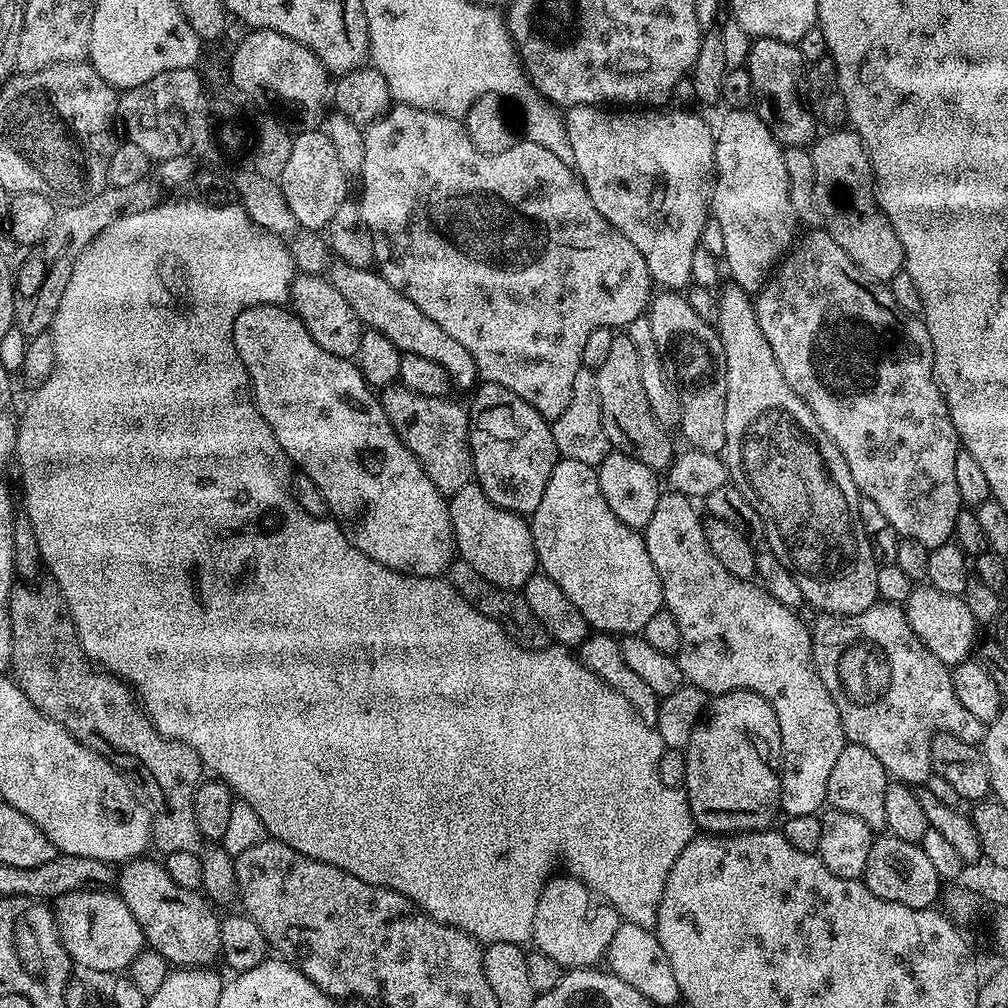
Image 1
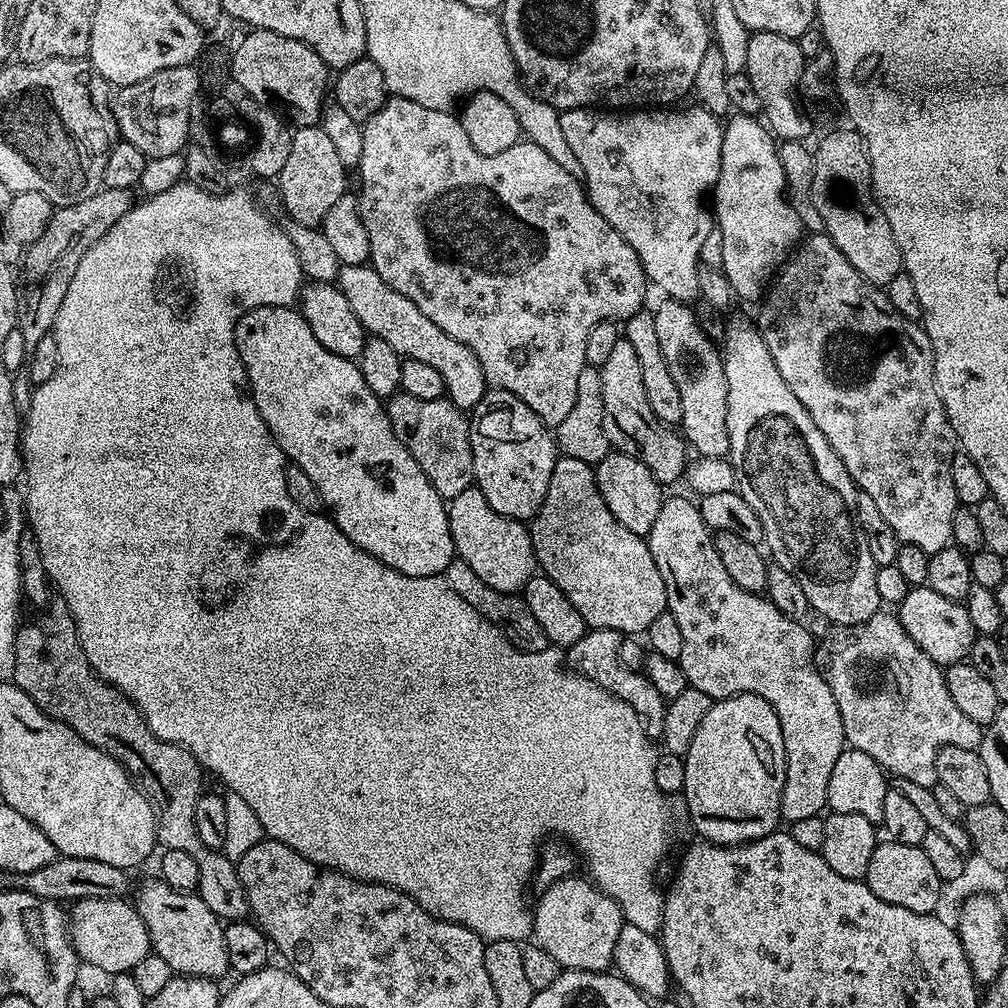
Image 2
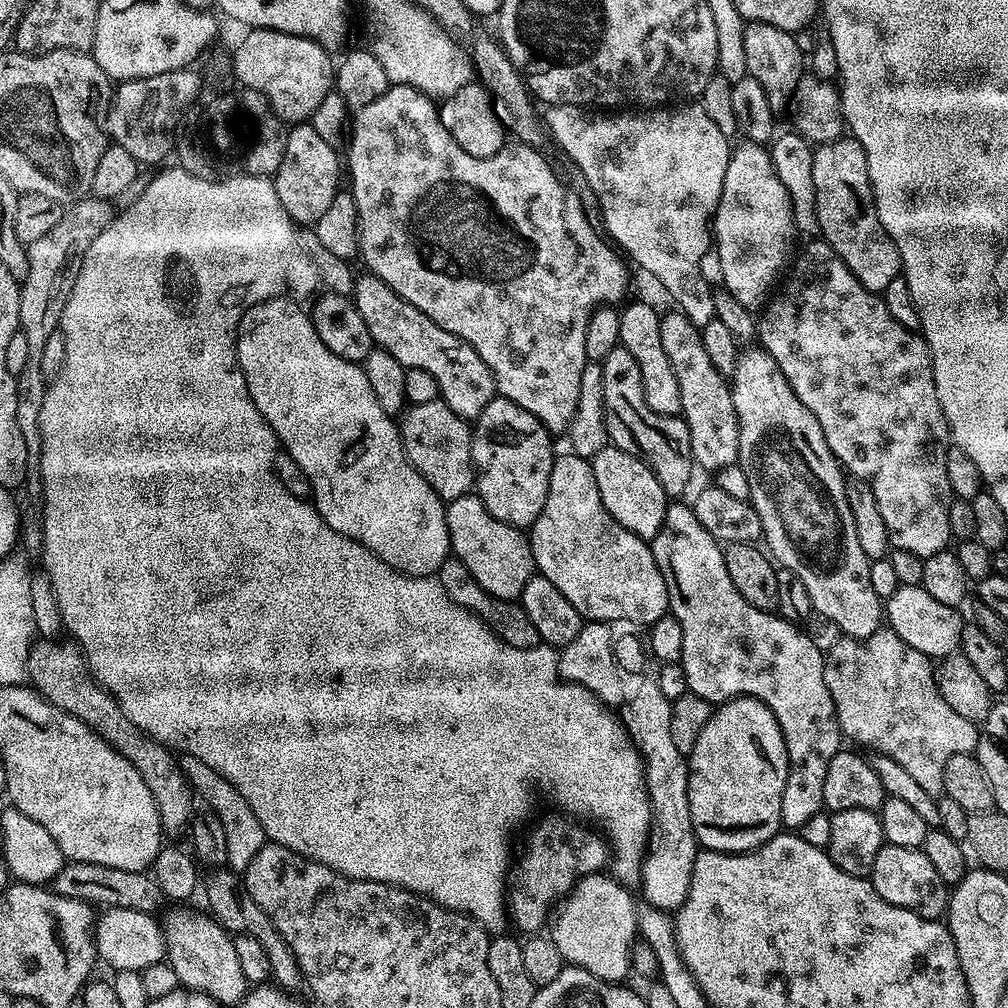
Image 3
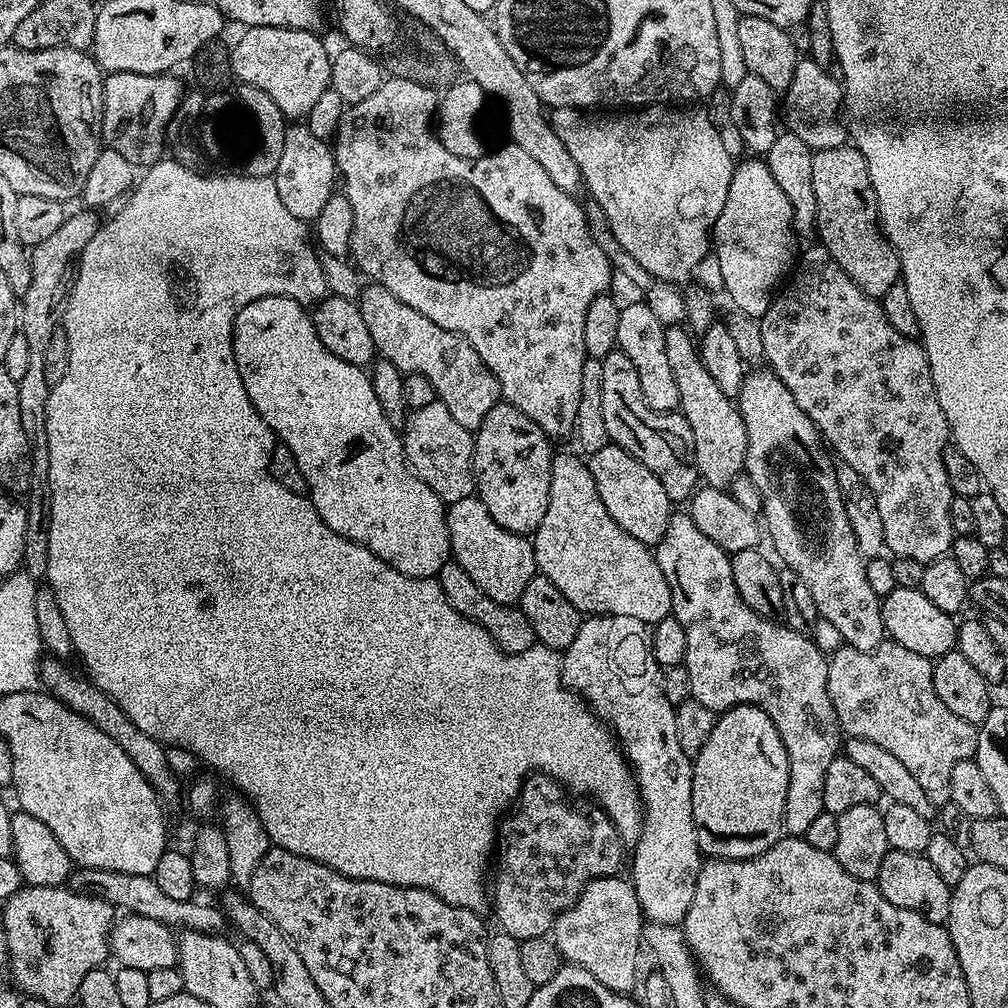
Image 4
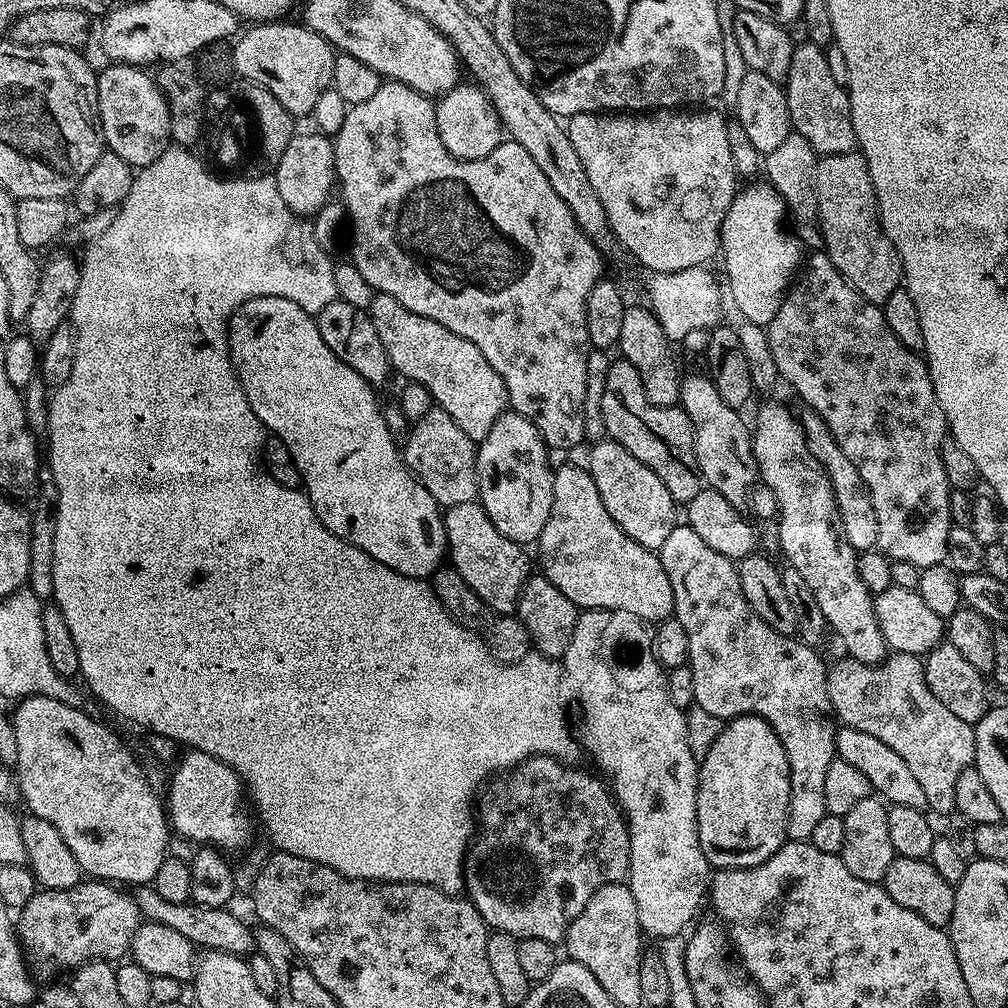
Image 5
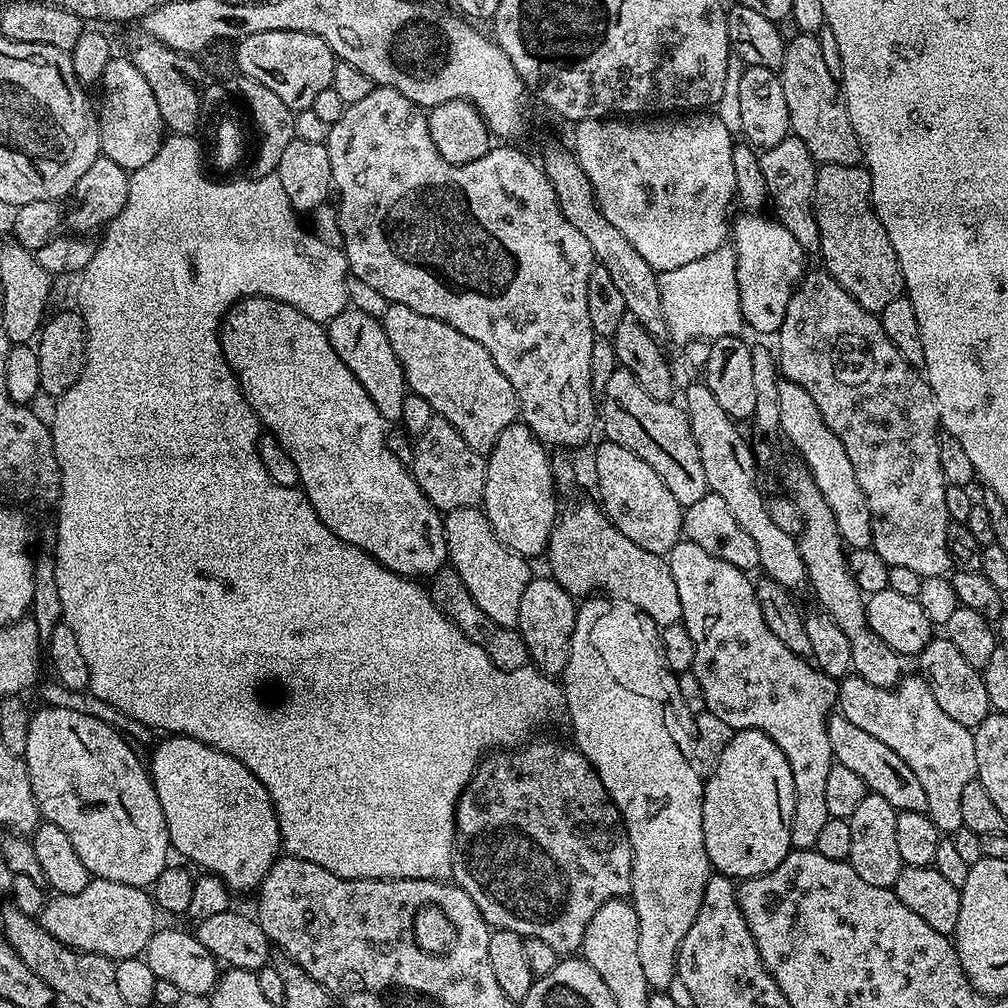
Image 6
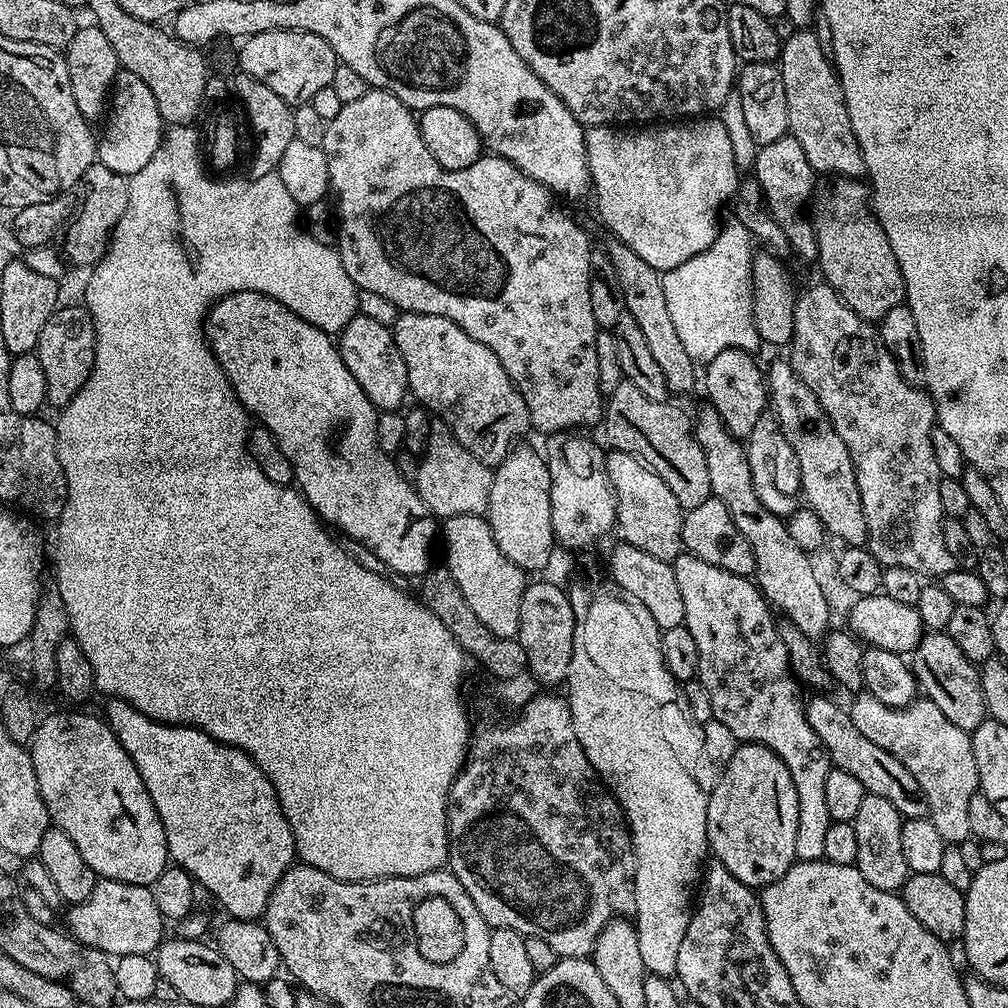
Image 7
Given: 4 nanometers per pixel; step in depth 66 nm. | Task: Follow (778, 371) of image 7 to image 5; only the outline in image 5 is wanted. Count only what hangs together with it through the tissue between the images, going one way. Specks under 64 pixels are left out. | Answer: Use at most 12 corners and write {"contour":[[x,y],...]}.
{"contour":[[817,412],[798,419],[828,475],[846,542],[878,542],[878,518],[862,474]]}

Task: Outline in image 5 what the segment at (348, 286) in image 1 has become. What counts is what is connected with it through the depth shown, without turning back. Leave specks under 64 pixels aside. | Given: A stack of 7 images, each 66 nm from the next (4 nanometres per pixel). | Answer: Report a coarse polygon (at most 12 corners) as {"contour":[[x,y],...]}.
{"contour":[[398,298],[366,309],[405,381],[474,441],[509,411],[482,350]]}

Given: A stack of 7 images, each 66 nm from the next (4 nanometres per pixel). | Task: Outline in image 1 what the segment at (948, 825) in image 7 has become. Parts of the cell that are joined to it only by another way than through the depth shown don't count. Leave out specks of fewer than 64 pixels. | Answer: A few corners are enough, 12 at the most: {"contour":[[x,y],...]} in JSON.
{"contour":[[868,607],[869,635],[899,663],[889,708],[851,711],[849,744],[893,781],[927,785],[939,731],[980,746],[986,726],[907,611]]}

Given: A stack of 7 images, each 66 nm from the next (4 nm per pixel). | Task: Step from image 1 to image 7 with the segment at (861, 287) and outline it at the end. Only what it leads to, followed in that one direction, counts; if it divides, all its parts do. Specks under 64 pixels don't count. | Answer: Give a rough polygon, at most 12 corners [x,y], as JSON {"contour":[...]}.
{"contour":[[828,284],[792,369],[846,442],[866,546],[921,578],[946,550],[936,403]]}

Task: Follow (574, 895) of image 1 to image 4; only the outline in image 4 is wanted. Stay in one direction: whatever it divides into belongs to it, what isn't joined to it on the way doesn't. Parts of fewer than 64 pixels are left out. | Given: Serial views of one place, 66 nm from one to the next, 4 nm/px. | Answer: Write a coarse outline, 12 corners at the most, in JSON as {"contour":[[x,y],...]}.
{"contour":[[631,879],[589,882],[556,949],[602,986],[638,984],[646,920]]}

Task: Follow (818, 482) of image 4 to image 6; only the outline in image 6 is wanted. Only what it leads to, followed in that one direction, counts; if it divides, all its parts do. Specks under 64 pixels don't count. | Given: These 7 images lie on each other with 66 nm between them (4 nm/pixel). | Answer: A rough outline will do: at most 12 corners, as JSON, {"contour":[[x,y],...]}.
{"contour":[[803,463],[784,472],[800,557],[852,672],[895,688],[902,657],[874,630],[844,539]]}

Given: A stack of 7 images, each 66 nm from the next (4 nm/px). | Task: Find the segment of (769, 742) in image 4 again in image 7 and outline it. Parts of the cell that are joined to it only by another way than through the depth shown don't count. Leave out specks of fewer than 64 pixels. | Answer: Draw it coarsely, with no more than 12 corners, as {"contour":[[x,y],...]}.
{"contour":[[741,743],[707,793],[711,855],[762,890],[796,863],[798,794]]}

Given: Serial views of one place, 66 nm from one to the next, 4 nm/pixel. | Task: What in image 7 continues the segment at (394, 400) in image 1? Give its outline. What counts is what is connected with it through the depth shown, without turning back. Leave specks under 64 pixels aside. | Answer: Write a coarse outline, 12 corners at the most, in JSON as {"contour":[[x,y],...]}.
{"contour":[[440,426],[416,493],[433,516],[484,516],[493,469]]}

